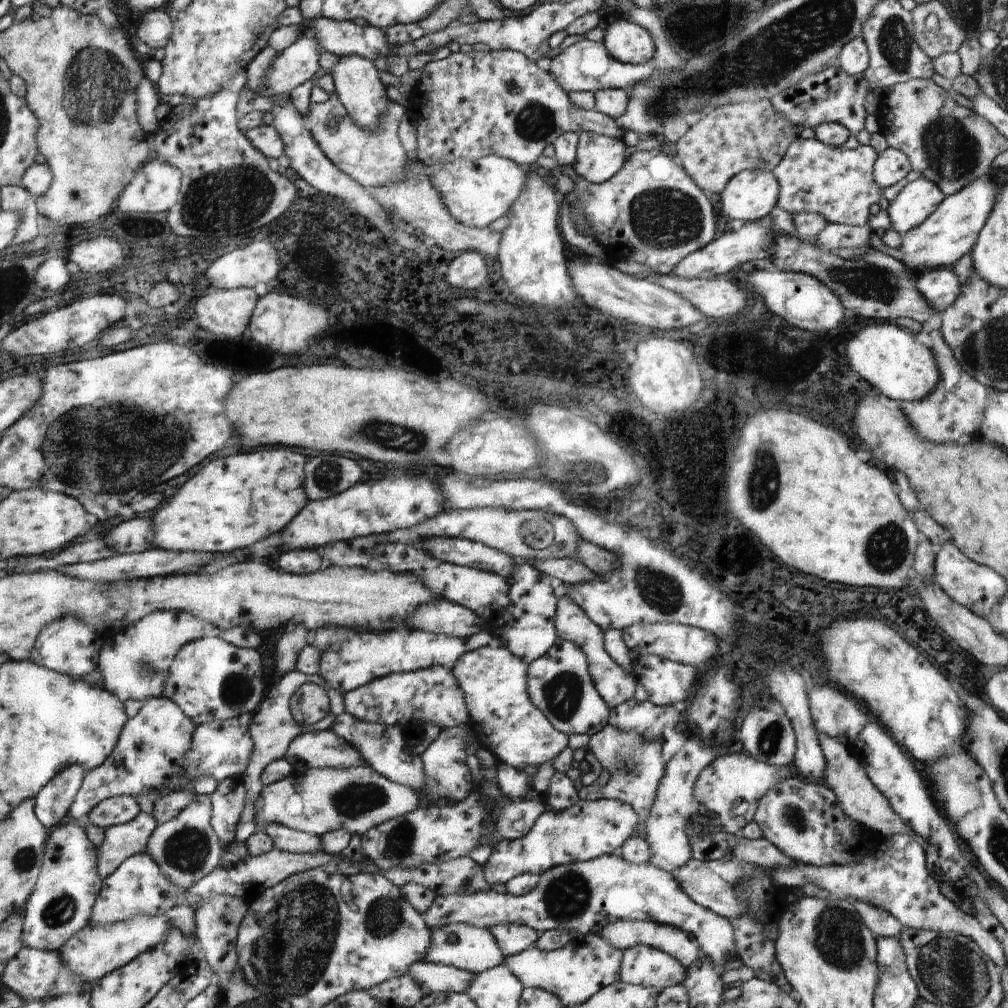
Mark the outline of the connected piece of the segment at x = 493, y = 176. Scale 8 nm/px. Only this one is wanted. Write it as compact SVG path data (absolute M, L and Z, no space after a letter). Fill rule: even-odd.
M497 155L484 156L474 161L456 160L452 164L432 164L426 168L432 185L439 190L452 216L474 228L486 228L507 215L512 202L519 198L526 184L526 172L514 160Z

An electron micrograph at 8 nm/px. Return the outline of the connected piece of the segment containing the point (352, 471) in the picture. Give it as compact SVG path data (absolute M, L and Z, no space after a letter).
M334 453L310 458L304 472L307 473L304 489L312 501L337 496L362 481L362 468L358 462Z

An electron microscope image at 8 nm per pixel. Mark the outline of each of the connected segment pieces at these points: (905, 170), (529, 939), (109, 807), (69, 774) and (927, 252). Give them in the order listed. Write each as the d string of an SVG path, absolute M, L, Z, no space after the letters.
M888 147L879 154L879 159L876 160L875 182L879 185L879 188L889 188L904 179L911 170L913 169L908 156L900 150Z
M514 923L498 924L490 929L506 956L512 956L535 946L540 933Z
M116 796L107 799L92 812L91 821L105 830L120 824L129 824L142 814L140 800L134 796Z
M74 764L56 776L36 798L39 818L50 831L68 820L76 798L83 791L87 774L84 766Z
M988 174L974 180L963 190L956 192L955 195L949 195L925 223L920 224L915 230L906 232L902 236L900 252L904 254L904 258L901 260L904 267L917 274L932 268L952 268L964 255L974 250L975 244L979 240L978 235L983 231L987 220L991 218L991 212L994 210L998 200L998 190L994 188L992 182L988 182Z

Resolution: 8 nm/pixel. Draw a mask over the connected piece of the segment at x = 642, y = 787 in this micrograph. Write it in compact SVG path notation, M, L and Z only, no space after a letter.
M608 724L603 731L590 736L589 757L597 762L612 776L614 774L614 800L624 801L632 806L639 815L640 828L636 830L643 839L647 835L647 820L651 815L651 808L655 804L659 783L667 774L667 760L665 759L665 742L662 740L648 740L636 730L627 732Z

